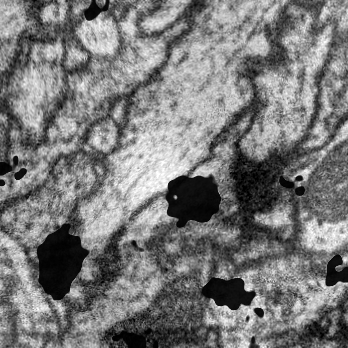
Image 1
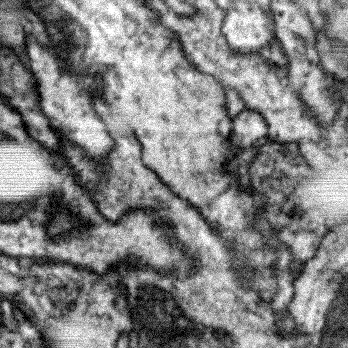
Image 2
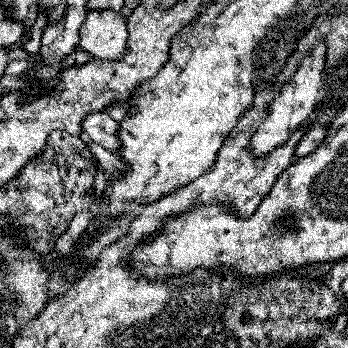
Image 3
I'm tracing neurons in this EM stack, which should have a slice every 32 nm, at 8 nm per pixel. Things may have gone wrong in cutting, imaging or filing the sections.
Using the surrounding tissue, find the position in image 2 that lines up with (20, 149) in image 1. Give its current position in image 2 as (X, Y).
(338, 135)

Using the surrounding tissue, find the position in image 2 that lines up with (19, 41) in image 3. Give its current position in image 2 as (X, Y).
(335, 35)

